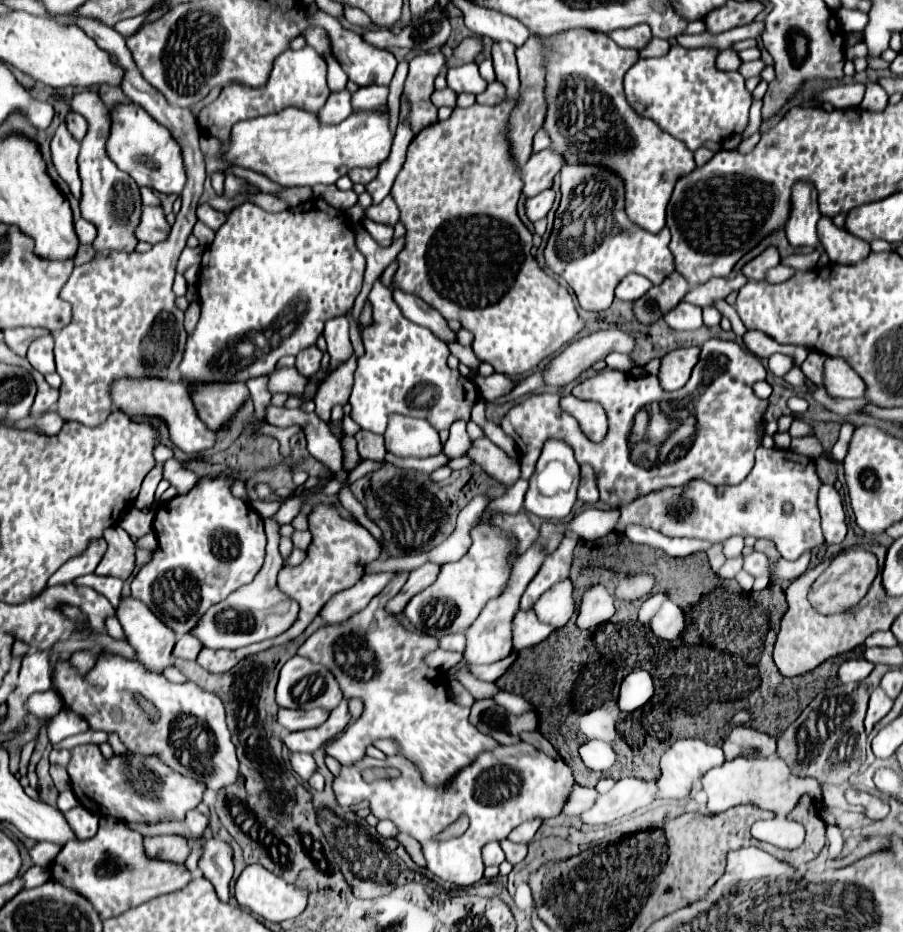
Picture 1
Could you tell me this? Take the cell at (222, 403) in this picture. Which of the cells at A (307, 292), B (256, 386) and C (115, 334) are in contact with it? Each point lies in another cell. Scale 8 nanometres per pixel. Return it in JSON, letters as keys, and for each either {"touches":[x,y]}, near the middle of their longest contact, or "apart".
{"A":{"touches":[218,382]},"B":{"touches":[249,390]},"C":"apart"}

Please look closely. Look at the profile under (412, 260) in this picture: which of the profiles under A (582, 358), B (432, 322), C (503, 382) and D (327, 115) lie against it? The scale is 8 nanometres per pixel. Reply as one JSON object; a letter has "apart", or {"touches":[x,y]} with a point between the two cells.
{"A":{"touches":[560,349]},"B":{"touches":[421,299]},"C":{"touches":[505,375]},"D":"apart"}

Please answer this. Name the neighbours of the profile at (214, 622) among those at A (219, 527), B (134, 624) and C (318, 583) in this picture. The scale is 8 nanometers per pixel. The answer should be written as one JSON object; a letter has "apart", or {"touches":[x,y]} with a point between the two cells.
{"A":{"touches":[241,586]},"B":"apart","C":{"touches":[273,636]}}

